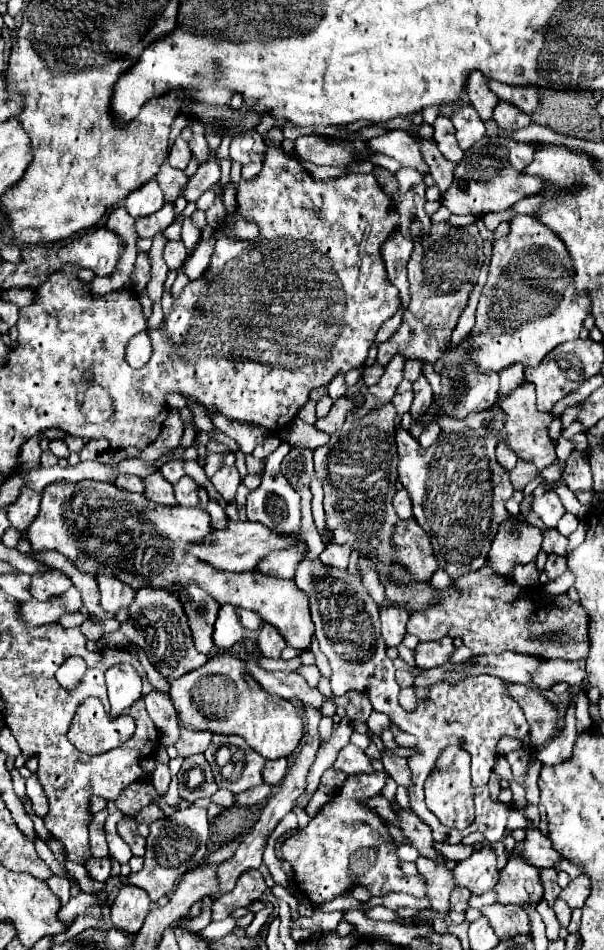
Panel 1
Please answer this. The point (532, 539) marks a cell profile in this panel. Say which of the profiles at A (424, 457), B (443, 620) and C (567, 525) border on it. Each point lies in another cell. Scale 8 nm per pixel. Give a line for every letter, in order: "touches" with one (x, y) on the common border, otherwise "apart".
A: touches (492, 539)
B: touches (494, 572)
C: apart

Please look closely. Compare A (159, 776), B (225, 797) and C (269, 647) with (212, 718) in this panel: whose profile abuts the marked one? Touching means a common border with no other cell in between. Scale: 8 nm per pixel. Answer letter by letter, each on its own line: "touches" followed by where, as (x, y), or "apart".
A: apart
B: apart
C: apart

